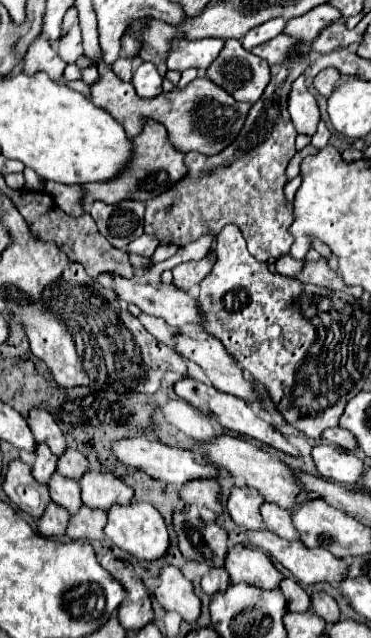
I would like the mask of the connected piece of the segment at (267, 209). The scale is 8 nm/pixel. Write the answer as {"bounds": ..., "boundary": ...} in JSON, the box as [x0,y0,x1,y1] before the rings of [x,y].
{"bounds":[145,43,311,261],"boundary":[[[299,43],[297,51],[283,63],[271,65],[271,81],[263,97],[251,107],[241,135],[227,149],[211,157],[195,151],[185,155],[189,175],[171,191],[147,201],[145,233],[155,235],[161,245],[173,243],[183,247],[205,233],[211,233],[215,243],[225,225],[237,225],[247,241],[249,253],[257,261],[277,259],[289,253],[293,245],[289,227],[295,215],[293,203],[285,199],[283,187],[289,181],[285,169],[295,155],[297,131],[289,119],[287,97],[295,77],[303,75],[309,67],[309,53],[311,43]]]}

